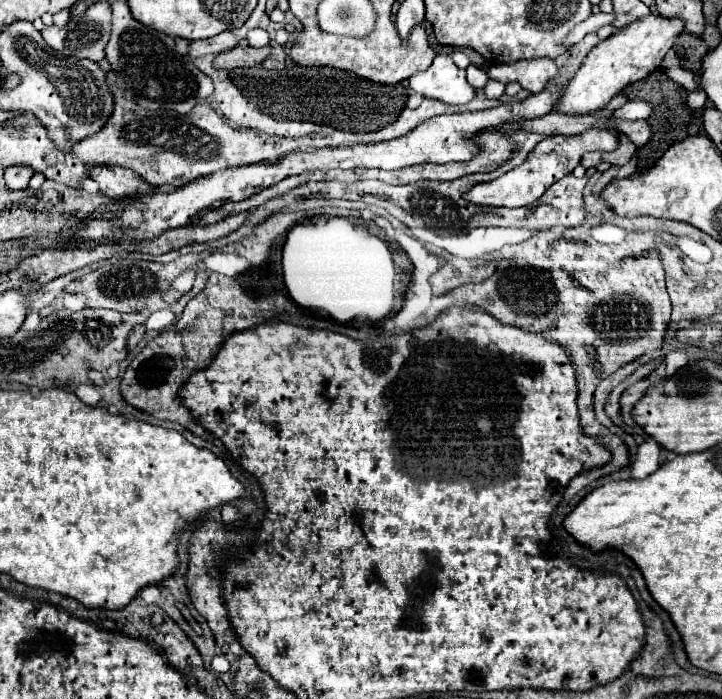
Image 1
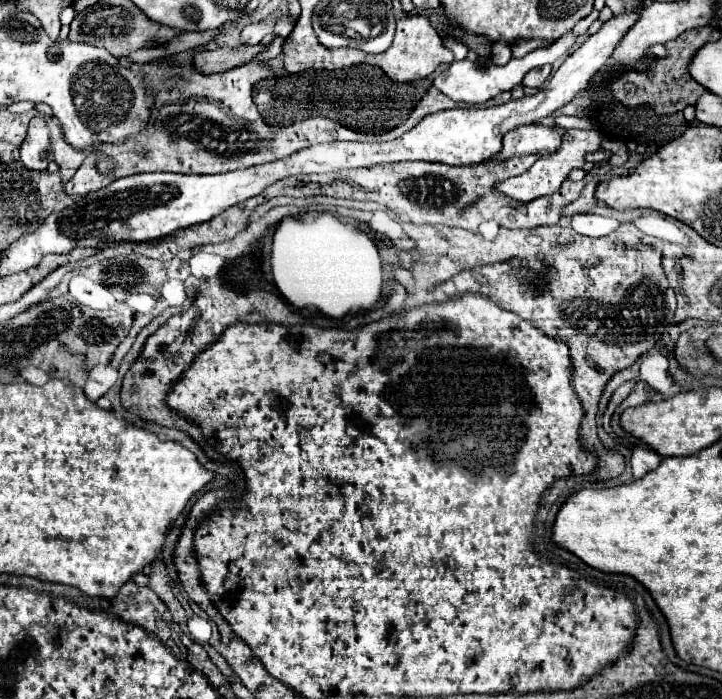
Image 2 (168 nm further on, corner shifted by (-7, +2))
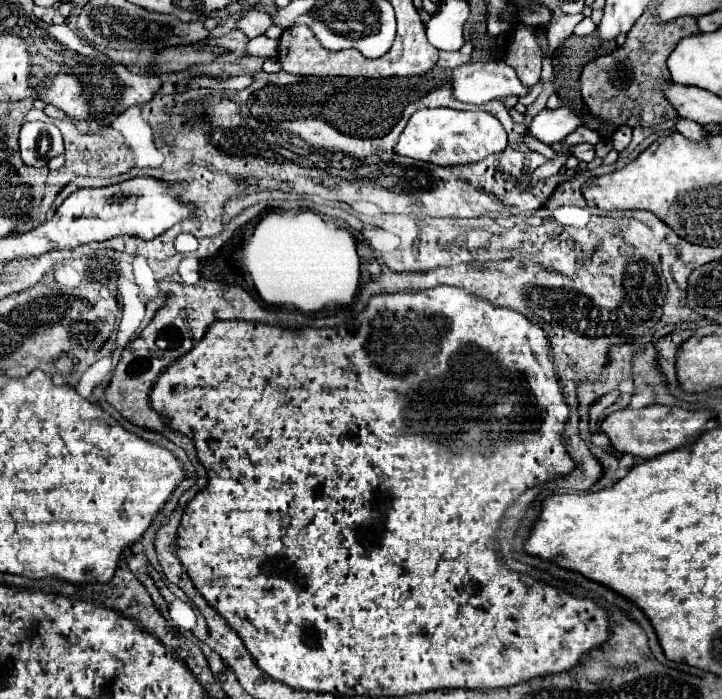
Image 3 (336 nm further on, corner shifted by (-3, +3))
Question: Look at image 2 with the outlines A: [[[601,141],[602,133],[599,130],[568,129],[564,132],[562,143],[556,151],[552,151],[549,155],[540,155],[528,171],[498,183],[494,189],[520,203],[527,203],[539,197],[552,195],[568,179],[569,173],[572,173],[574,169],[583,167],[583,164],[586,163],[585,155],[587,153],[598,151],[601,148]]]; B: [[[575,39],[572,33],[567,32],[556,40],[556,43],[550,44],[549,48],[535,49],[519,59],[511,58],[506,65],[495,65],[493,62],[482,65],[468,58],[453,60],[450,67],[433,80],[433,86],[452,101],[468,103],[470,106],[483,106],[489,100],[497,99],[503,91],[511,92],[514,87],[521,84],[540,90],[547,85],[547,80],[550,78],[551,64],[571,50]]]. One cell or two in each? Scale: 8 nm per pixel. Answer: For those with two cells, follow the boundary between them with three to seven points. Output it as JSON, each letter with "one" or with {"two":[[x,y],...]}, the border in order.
{"A":"one","B":{"two":[[550,64],[543,63],[535,68],[531,68],[522,77],[522,83]]}}

